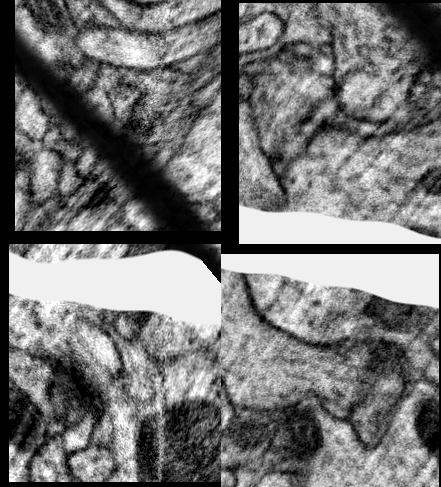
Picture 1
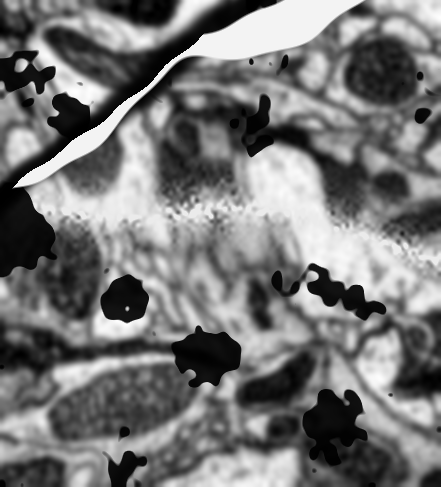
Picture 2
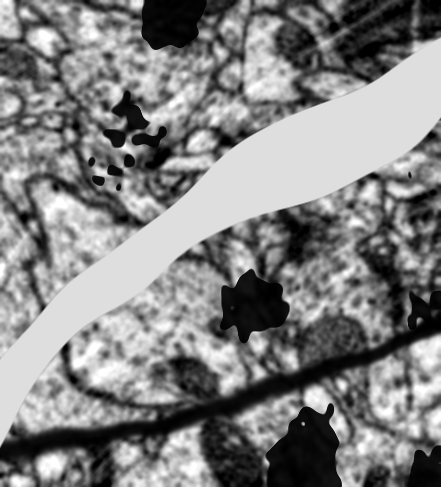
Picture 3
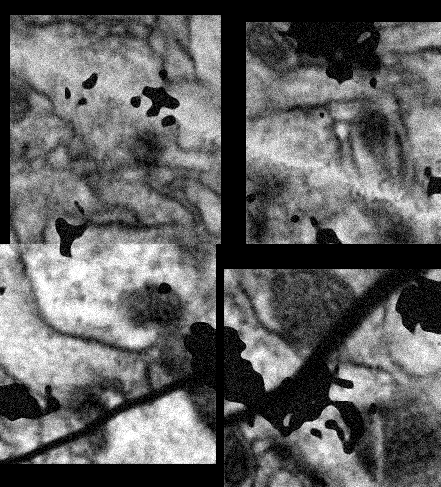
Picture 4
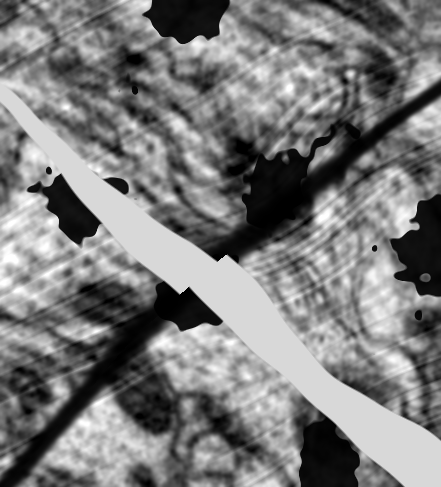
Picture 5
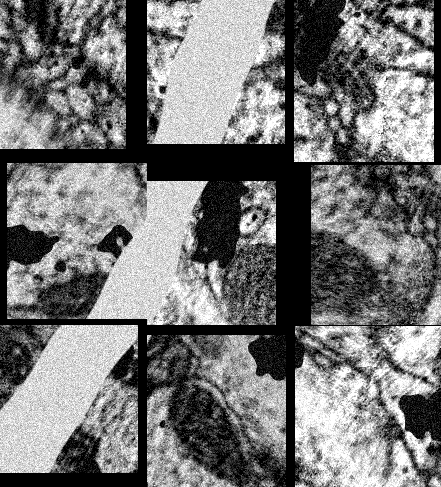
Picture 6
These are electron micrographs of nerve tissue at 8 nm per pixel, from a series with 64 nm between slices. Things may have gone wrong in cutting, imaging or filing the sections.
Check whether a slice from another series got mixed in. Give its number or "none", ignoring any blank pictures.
2

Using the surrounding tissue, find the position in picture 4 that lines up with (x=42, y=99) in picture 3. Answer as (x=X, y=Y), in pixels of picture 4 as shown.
(x=43, y=138)

